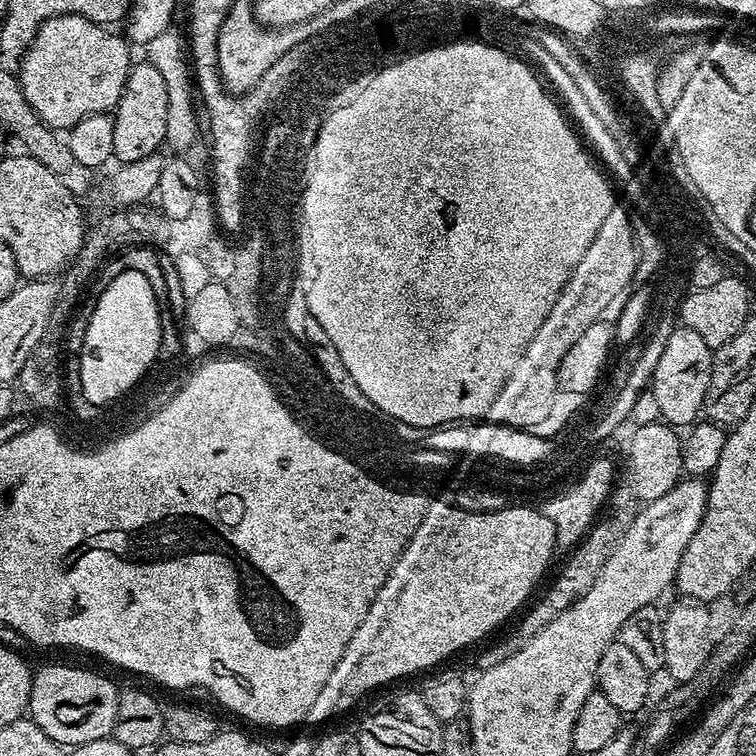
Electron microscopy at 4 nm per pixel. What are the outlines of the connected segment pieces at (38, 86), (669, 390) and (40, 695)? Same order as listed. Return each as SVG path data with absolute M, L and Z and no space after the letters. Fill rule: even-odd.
M59 16L40 27L19 65L18 77L26 102L42 123L55 130L70 130L82 118L115 109L134 58L129 41L112 32L81 16Z
M683 326L673 327L670 338L666 338L666 350L654 366L650 390L658 402L660 420L669 426L691 426L697 423L704 407L706 390L712 377L712 353L714 349L706 346L694 330Z
M44 664L32 673L27 715L32 723L38 726L38 730L46 734L46 738L50 738L61 746L75 746L95 740L106 740L112 736L112 727L118 718L119 697L118 684L100 672L91 672L88 668L75 668L72 664Z

